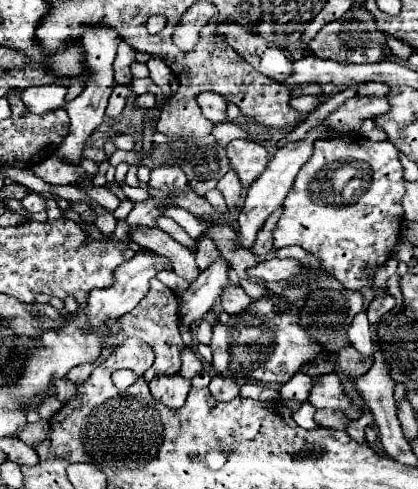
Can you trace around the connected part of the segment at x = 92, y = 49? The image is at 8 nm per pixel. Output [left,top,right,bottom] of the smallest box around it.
[57,26,119,166]

